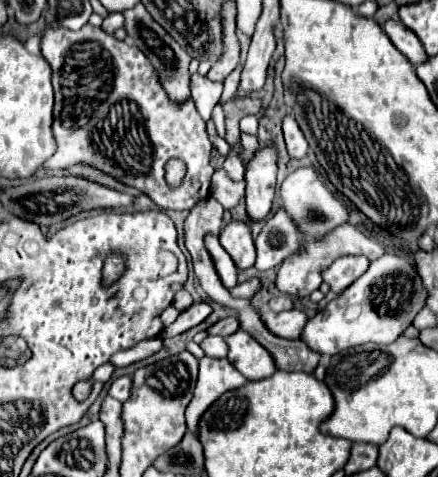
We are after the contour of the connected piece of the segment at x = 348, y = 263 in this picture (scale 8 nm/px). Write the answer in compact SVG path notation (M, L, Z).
M343 256L337 258L325 272L323 280L331 286L335 294L341 294L349 288L365 270L369 268L369 260L365 256Z

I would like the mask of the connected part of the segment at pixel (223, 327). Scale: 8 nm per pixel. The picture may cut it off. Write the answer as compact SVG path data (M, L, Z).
M229 316L229 318L223 318L223 320L219 320L217 324L213 324L209 330L207 330L207 334L209 336L223 336L223 338L227 338L229 334L233 334L233 332L237 332L239 330L239 320L237 318L233 318L233 316Z

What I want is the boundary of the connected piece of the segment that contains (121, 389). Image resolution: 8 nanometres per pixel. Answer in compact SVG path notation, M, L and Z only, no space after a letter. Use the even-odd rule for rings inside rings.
M119 376L113 380L111 388L109 388L109 396L119 400L119 402L125 402L129 398L129 390L131 390L131 378L129 376Z

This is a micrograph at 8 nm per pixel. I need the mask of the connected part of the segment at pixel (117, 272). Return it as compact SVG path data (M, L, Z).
M110 254L103 266L102 278L104 285L111 285L114 283L125 271L126 263L121 255Z

